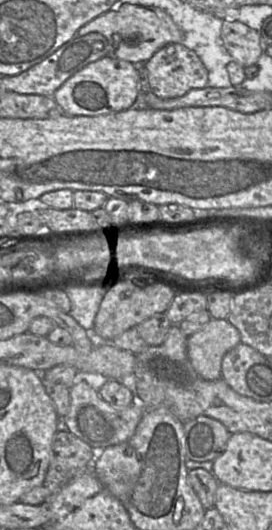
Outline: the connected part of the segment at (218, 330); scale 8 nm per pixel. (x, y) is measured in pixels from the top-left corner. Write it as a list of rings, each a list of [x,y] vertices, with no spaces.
[[[212,318],[202,329],[188,337],[189,361],[203,379],[221,379],[224,355],[240,342],[238,329],[227,319]]]

